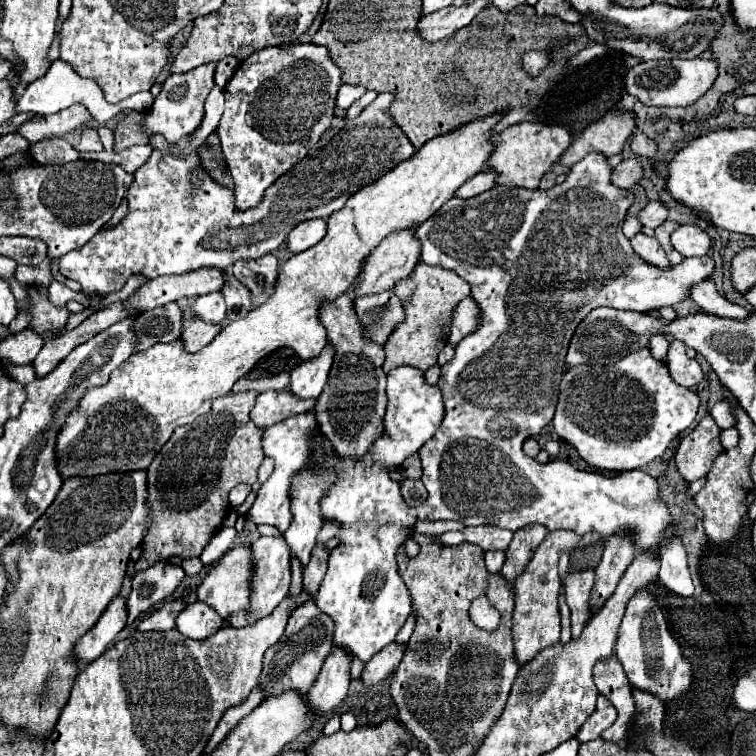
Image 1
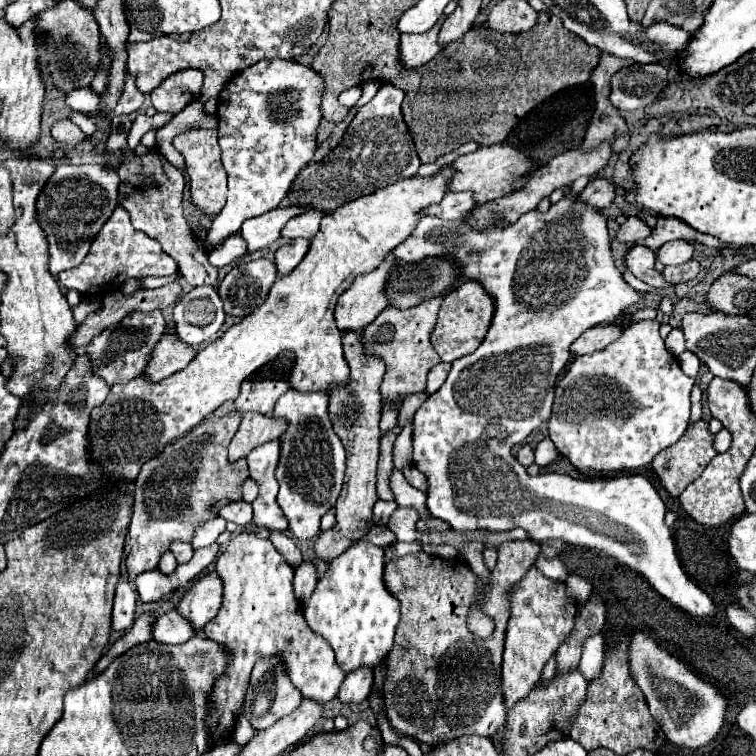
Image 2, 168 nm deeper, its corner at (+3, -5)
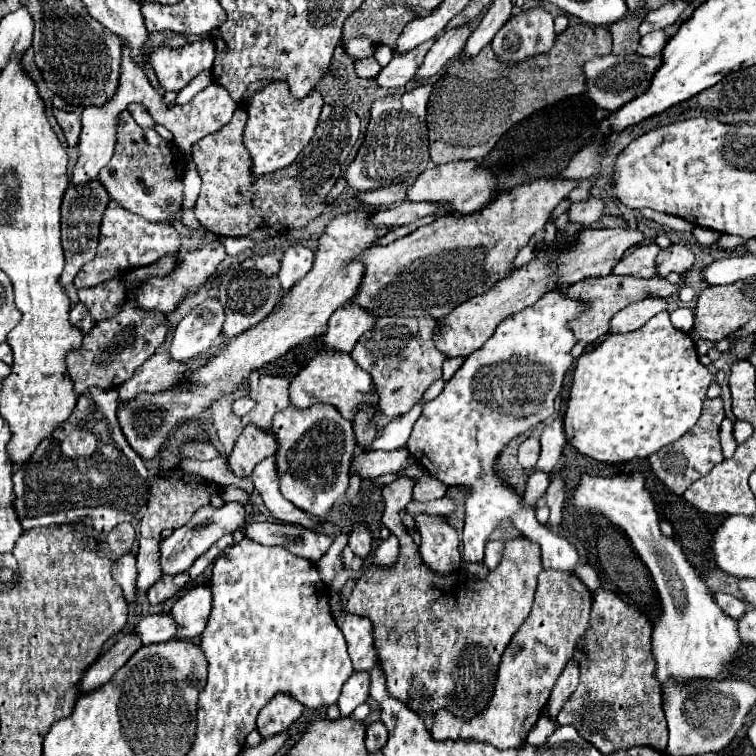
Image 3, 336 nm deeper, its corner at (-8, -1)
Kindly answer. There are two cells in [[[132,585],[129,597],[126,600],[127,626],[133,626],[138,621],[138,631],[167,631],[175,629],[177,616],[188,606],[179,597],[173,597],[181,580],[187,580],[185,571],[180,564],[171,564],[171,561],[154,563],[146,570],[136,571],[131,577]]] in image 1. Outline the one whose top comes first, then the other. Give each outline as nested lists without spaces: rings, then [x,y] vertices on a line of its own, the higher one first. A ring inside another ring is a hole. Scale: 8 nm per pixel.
[[[162,561],[146,570],[136,571],[130,580],[132,588],[126,600],[127,626],[133,626],[135,620],[140,620],[164,601],[173,598],[181,580],[185,581],[187,577],[180,564]]]
[[[179,597],[169,598],[154,611],[142,616],[138,621],[138,631],[167,631],[175,629],[177,616],[183,612],[188,605]]]

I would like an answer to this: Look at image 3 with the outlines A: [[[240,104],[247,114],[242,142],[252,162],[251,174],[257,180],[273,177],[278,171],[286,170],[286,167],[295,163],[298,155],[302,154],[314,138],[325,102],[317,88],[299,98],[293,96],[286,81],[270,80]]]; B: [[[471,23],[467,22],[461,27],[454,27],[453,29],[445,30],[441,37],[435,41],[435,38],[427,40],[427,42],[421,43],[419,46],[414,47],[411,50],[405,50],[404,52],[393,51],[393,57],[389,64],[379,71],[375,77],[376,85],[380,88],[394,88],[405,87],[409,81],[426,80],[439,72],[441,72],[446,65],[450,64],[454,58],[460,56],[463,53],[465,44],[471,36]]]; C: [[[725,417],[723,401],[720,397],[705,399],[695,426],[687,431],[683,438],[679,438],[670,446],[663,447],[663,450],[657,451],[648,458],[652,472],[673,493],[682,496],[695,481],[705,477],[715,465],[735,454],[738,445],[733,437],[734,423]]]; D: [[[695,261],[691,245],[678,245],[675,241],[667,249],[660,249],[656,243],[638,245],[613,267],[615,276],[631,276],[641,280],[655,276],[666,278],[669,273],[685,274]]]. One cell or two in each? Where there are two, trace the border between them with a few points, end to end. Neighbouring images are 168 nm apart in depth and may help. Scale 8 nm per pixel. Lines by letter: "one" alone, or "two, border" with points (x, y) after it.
A: one
B: two, border (435, 41), (424, 55), (422, 63), (413, 76), (414, 78)
C: two, border (724, 417), (719, 426), (719, 443), (724, 457)
D: two, border (661, 249), (655, 259), (658, 275)

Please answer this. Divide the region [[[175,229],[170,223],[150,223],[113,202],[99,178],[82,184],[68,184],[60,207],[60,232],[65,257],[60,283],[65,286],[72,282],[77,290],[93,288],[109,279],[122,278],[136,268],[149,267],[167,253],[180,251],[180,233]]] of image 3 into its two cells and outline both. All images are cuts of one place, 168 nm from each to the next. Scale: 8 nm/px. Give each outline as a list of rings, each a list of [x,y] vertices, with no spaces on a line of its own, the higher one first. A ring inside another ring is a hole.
[[[99,178],[82,184],[68,184],[64,191],[60,207],[60,232],[65,257],[65,266],[60,275],[60,283],[63,286],[73,282],[82,265],[90,263],[95,257],[98,251],[103,215],[111,200],[106,186],[101,184]]]
[[[117,202],[109,203],[103,215],[98,251],[95,257],[76,273],[73,285],[77,290],[102,285],[109,279],[124,277],[129,271],[149,267],[167,253],[180,251],[180,233],[170,223],[150,223],[127,211]]]

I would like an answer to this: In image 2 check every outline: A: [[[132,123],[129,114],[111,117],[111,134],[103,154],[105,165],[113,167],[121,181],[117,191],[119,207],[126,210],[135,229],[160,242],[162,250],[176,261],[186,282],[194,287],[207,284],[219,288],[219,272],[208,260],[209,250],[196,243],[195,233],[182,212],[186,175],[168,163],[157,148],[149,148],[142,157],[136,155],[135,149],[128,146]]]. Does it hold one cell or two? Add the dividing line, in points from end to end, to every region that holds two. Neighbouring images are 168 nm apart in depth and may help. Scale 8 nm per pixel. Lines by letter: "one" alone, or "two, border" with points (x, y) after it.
A: one

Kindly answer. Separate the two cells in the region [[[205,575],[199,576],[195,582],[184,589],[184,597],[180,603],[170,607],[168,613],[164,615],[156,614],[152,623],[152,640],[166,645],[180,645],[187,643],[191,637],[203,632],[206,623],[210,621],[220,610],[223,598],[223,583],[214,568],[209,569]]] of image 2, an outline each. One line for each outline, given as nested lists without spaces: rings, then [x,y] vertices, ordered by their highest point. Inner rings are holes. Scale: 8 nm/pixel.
[[[214,568],[184,589],[184,597],[174,605],[176,611],[196,628],[197,634],[203,632],[206,623],[220,610],[223,598],[223,583]]]
[[[174,606],[164,615],[156,614],[152,623],[152,640],[166,645],[180,645],[195,637],[197,630]]]

